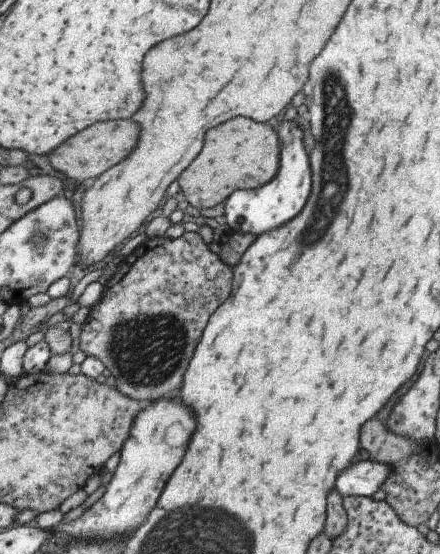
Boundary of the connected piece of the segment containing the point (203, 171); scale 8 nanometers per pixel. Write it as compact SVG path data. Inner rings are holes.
M243 116L231 118L209 130L201 154L179 176L181 192L189 206L202 209L221 204L237 189L258 189L277 174L279 151L279 137L269 124L259 124Z

